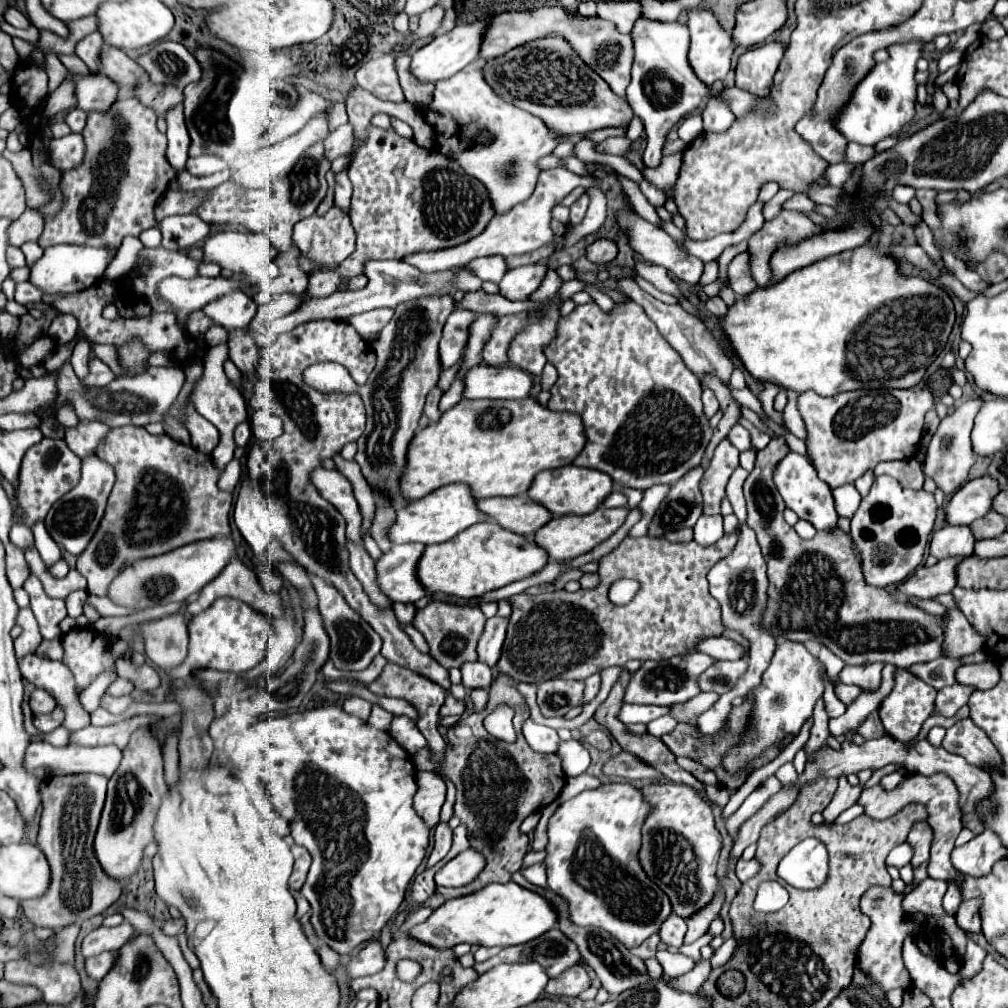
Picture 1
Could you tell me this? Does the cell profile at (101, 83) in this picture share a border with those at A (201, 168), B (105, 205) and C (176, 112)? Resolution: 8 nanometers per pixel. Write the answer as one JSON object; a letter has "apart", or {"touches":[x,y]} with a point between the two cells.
{"A":"apart","B":{"touches":[105,109]},"C":"apart"}

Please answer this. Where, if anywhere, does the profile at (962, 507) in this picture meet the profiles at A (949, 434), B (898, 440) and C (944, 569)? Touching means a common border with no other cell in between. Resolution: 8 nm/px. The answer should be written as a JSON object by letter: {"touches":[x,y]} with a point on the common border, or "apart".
{"A":{"touches":[957,489]},"B":"apart","C":"apart"}

